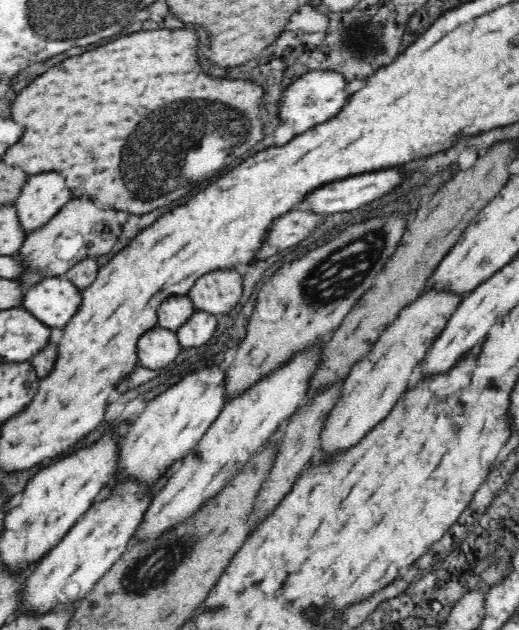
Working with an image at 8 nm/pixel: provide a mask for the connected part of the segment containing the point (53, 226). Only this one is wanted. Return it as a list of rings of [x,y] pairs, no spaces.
[[[71,198],[45,226],[27,235],[23,241],[18,254],[25,263],[22,264],[24,271],[18,282],[23,285],[24,292],[45,278],[63,276],[80,260],[96,259],[108,254],[123,236],[121,218],[129,215],[131,213],[124,210],[99,208],[90,198]]]

